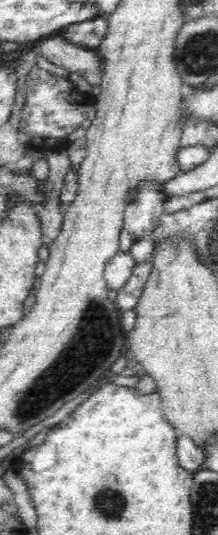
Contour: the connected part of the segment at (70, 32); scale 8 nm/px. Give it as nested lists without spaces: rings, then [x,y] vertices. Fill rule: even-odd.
[[[105,16],[80,22],[73,22],[55,29],[55,32],[69,43],[95,48],[107,33]]]

